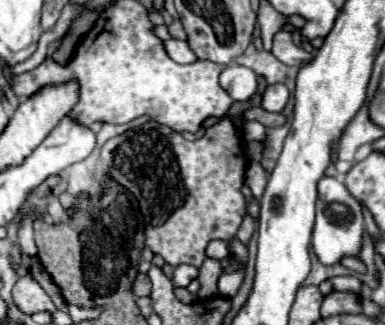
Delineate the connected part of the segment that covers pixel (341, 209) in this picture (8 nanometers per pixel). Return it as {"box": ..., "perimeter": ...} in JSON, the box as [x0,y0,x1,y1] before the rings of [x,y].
{"box":[312,176,364,264],"perimeter":[[[324,176],[318,182],[318,202],[316,202],[316,224],[312,234],[312,246],[322,264],[338,264],[342,256],[358,256],[362,246],[364,218],[360,202],[348,192],[340,178]]]}

